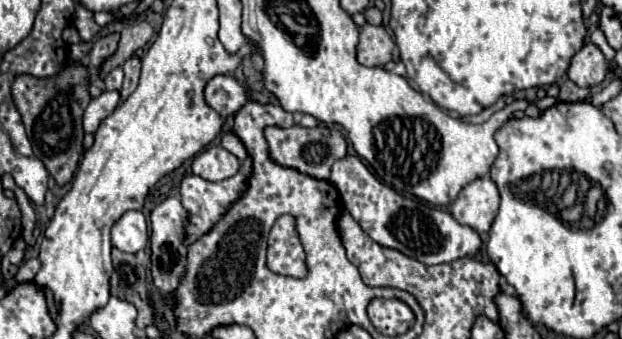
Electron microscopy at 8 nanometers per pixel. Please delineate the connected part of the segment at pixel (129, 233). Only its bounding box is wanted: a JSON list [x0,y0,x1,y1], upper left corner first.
[112,212,148,254]

